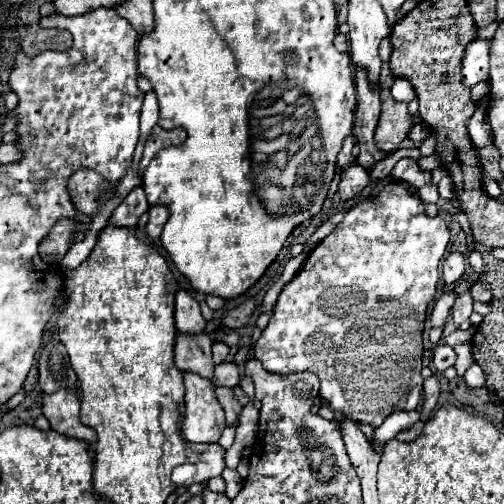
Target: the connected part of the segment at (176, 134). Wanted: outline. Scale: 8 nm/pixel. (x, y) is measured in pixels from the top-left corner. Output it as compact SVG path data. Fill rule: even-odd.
M154 127L154 131L152 131L152 135L148 137L148 141L146 141L146 147L144 147L144 155L142 155L142 159L140 159L140 165L138 165L138 173L142 175L144 173L144 169L146 169L146 165L154 159L154 155L160 151L160 149L164 149L164 147L168 147L168 145L178 145L178 143L182 143L184 141L184 137L186 137L186 133L184 133L184 129L174 129L174 131L164 131L162 127Z

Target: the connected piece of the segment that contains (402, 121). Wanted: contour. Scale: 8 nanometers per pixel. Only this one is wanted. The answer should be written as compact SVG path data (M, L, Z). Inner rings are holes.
M382 89L380 99L382 99L382 113L376 125L374 141L380 151L388 153L398 149L398 145L402 143L402 139L410 129L412 119L408 115L408 105L394 101L390 89Z

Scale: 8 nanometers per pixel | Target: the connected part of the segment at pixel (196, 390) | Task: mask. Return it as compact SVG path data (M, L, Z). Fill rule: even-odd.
M184 371L184 387L186 411L182 419L182 437L192 443L216 443L226 421L212 383L196 373Z

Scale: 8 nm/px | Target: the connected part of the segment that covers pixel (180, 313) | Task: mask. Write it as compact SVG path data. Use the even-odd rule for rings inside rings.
M180 287L176 291L174 321L176 321L176 329L184 329L184 333L200 333L206 327L206 321L200 313L198 301L184 287Z

